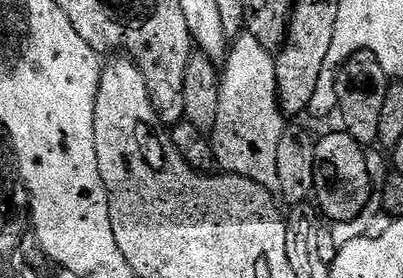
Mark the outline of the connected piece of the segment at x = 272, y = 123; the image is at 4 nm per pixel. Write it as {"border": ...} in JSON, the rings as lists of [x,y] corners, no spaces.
{"border":[[[241,33],[231,40],[219,74],[218,117],[210,132],[215,166],[221,172],[246,177],[270,192],[279,192],[278,141],[286,130],[286,116],[276,96],[275,54],[267,51],[258,37]]]}

